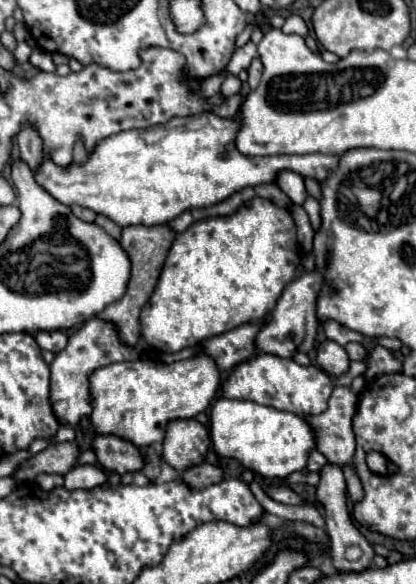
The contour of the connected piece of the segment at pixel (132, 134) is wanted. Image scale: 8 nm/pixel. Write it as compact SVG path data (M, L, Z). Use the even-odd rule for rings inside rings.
M201 112L195 116L185 118L171 118L165 124L157 124L143 130L125 130L119 134L113 134L105 140L101 140L93 152L87 154L85 164L67 164L57 166L51 162L49 156L43 154L41 164L33 172L35 182L47 190L55 200L59 200L65 206L83 206L93 210L95 214L103 214L105 218L113 220L117 226L125 228L129 224L141 224L141 226L157 226L167 224L181 212L189 208L203 208L217 204L225 200L229 194L245 188L245 186L257 186L265 182L275 182L277 172L281 170L293 170L301 176L311 176L321 182L333 166L337 166L339 156L245 156L239 150L235 150L233 140L239 124L227 118L219 118L211 112Z

